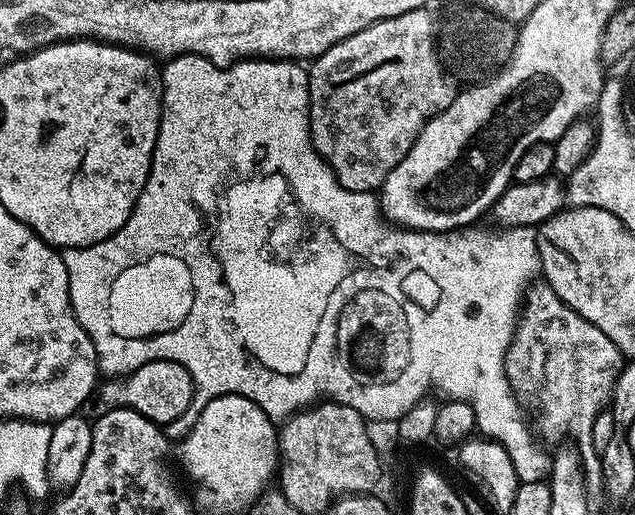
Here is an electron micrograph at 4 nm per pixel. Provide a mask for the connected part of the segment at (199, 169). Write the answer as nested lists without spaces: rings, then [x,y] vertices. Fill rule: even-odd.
[[[182,54],[179,58],[165,61],[162,66],[162,93],[160,95],[160,127],[158,128],[158,140],[152,153],[152,163],[148,179],[144,185],[144,190],[138,196],[126,224],[118,228],[106,240],[102,240],[93,246],[78,246],[68,248],[63,251],[62,257],[66,264],[68,273],[68,283],[70,284],[70,309],[75,312],[76,319],[82,324],[82,328],[92,337],[92,343],[96,349],[96,361],[98,370],[104,376],[127,376],[144,364],[151,361],[177,361],[178,364],[189,370],[195,386],[195,401],[203,404],[212,398],[217,398],[223,394],[237,394],[243,398],[249,398],[256,402],[262,412],[266,412],[273,420],[287,420],[293,414],[300,413],[301,410],[319,403],[321,400],[331,400],[341,402],[359,412],[365,420],[376,422],[395,423],[404,413],[410,412],[412,408],[429,397],[431,390],[437,390],[440,394],[445,394],[445,399],[454,401],[464,401],[473,409],[476,417],[475,429],[481,435],[487,436],[495,442],[500,443],[508,450],[510,461],[514,464],[514,470],[520,482],[542,482],[550,474],[550,454],[547,454],[538,443],[532,442],[532,434],[528,431],[528,426],[524,423],[524,414],[520,411],[520,406],[516,403],[518,399],[517,391],[508,383],[508,377],[504,371],[504,357],[508,351],[508,346],[512,343],[512,338],[516,335],[516,325],[518,315],[522,310],[522,303],[528,293],[528,289],[537,281],[542,270],[540,261],[540,247],[534,241],[520,242],[521,231],[516,228],[495,228],[487,230],[481,224],[473,224],[455,230],[414,230],[397,226],[388,220],[382,220],[382,209],[377,195],[372,192],[358,192],[357,190],[347,190],[336,179],[336,174],[324,161],[323,156],[314,148],[312,143],[312,133],[310,132],[310,120],[308,119],[308,70],[296,60],[241,60],[231,66],[215,66],[210,60],[200,58],[196,54]]]

